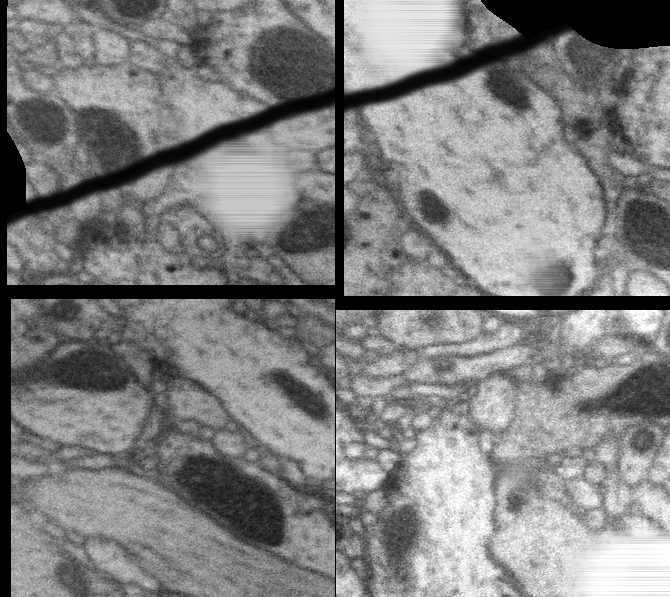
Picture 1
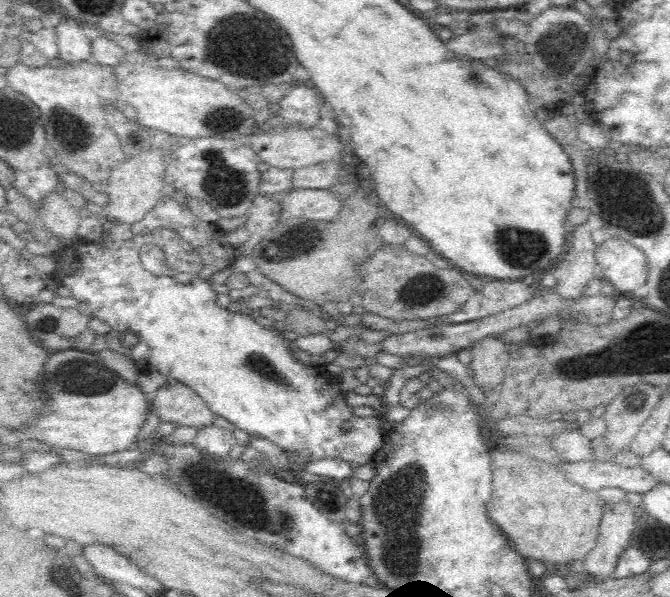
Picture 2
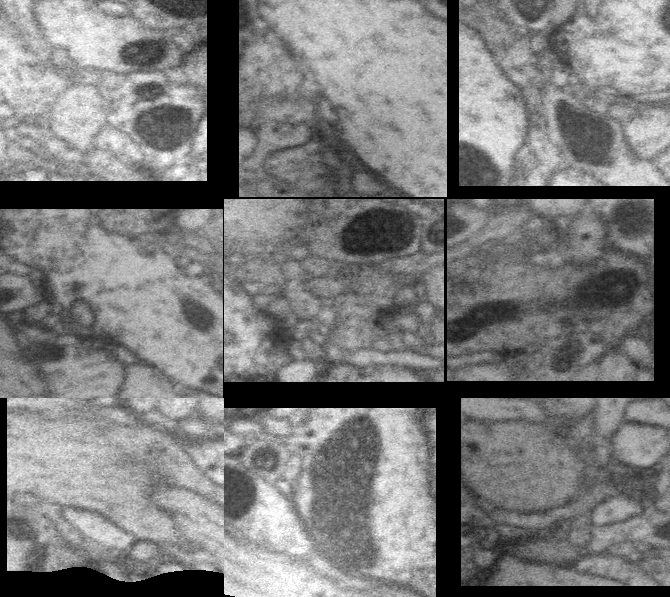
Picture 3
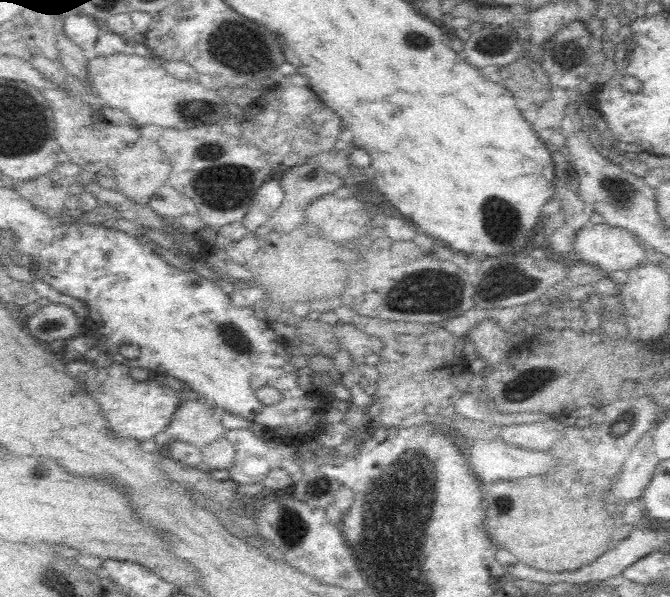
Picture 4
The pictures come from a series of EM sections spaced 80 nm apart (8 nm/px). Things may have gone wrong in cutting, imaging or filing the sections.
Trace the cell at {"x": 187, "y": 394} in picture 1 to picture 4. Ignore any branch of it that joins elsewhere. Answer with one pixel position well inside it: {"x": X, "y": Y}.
{"x": 198, "y": 424}

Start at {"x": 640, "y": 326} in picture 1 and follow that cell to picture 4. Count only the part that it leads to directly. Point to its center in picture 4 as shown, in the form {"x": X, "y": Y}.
{"x": 610, "y": 248}

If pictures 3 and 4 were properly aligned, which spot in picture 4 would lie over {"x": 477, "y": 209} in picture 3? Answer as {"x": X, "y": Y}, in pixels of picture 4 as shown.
{"x": 539, "y": 270}

